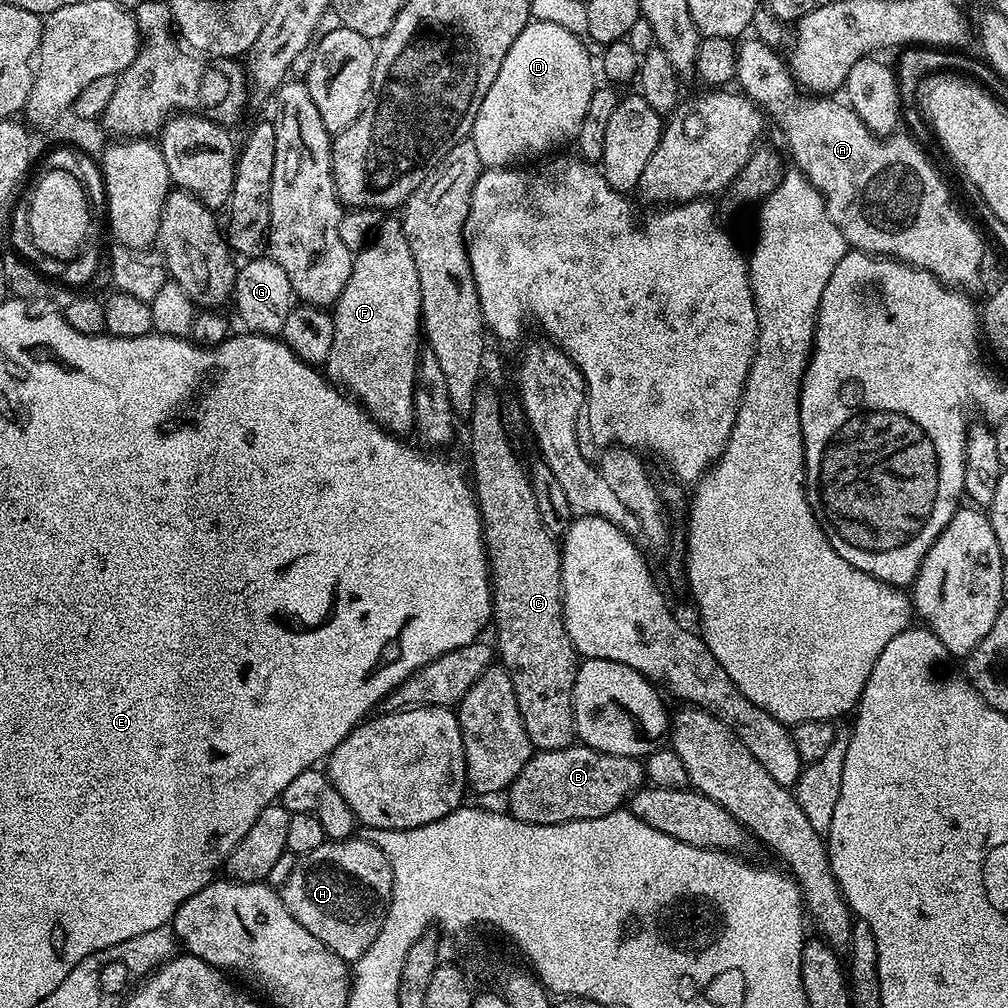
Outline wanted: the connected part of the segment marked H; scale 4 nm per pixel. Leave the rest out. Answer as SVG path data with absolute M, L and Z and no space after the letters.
M349 838L325 842L318 846L318 850L310 850L310 854L299 857L295 863L284 880L284 888L279 889L286 910L290 910L299 924L306 926L306 930L310 930L314 938L322 941L344 961L355 962L362 958L362 954L370 950L370 942L378 938L378 930L382 930L382 922L392 900L392 867L386 854L382 854L382 850L378 850L378 846L374 846L369 840Z

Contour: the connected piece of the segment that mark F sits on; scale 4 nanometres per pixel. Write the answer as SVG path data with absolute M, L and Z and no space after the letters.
M385 217L377 228L375 236L355 253L350 270L350 278L342 290L342 294L336 299L331 309L334 322L334 342L330 345L330 354L326 365L326 375L333 384L339 386L352 399L380 425L386 432L404 434L400 432L413 431L416 422L414 410L414 382L416 381L416 362L422 351L422 321L420 319L420 283L418 282L418 269L414 267L414 254L410 254L410 242L406 242L403 221L399 218Z

